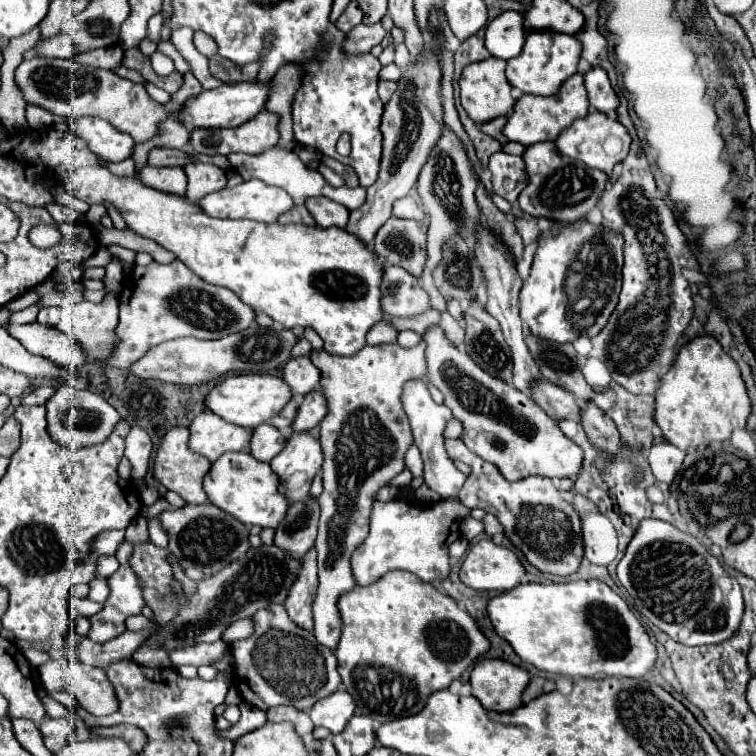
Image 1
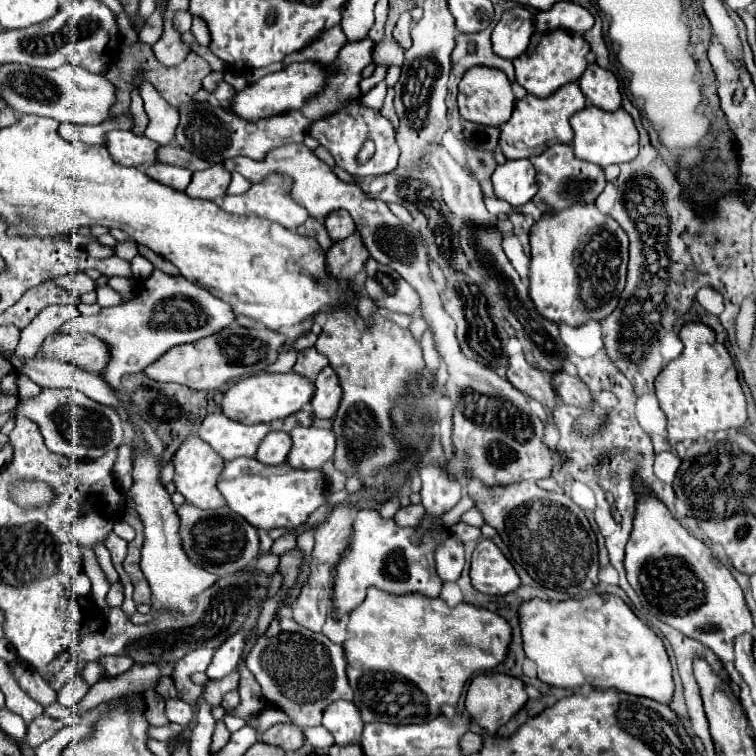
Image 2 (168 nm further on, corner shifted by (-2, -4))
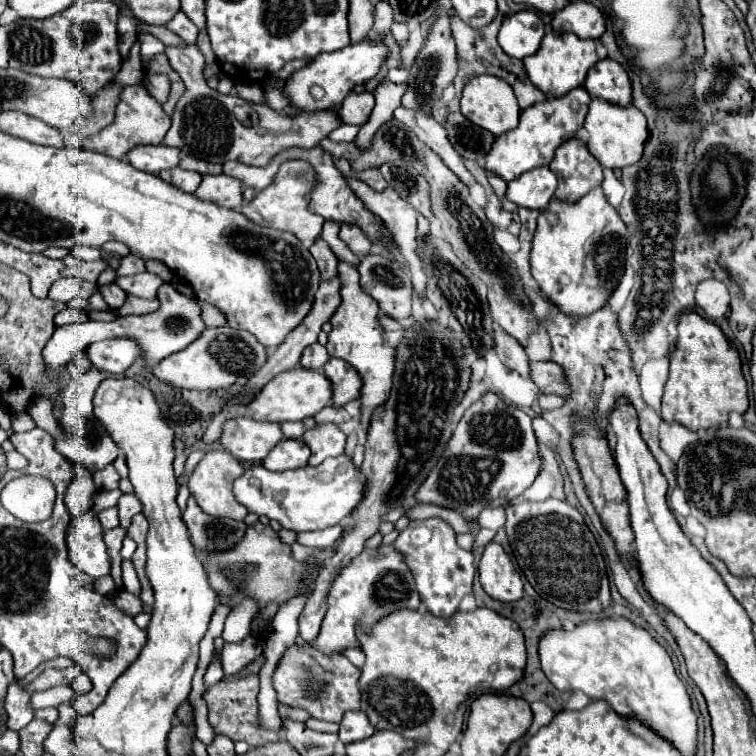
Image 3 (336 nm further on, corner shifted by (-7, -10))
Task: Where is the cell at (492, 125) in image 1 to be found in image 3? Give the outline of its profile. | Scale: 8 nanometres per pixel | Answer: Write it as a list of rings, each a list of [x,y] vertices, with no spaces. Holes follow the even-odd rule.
[[[449,111],[445,115],[443,123],[449,141],[453,143],[455,151],[463,159],[473,159],[473,161],[483,161],[483,157],[489,153],[489,147],[493,145],[495,137],[489,135],[489,131],[477,127],[469,119],[465,119],[459,111]]]

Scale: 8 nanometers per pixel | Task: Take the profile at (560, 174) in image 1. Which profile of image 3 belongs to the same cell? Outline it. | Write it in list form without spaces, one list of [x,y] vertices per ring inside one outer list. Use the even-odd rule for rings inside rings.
[[[577,137],[557,147],[549,167],[559,179],[555,197],[565,201],[577,201],[603,183],[603,167],[589,155],[589,149]]]

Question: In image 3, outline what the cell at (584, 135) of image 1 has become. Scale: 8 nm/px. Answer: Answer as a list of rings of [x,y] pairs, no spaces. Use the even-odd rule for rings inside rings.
[[[591,99],[589,113],[585,119],[585,129],[589,133],[589,151],[597,157],[597,161],[607,169],[623,169],[627,165],[633,165],[641,159],[643,147],[647,141],[647,123],[645,115],[629,105],[629,107],[617,107],[615,103],[609,103],[605,99]]]

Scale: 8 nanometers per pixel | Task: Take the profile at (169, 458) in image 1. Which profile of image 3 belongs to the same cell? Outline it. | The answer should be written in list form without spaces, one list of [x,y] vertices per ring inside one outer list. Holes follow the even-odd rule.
[[[207,451],[205,457],[201,459],[201,463],[195,467],[191,479],[189,479],[189,491],[207,515],[213,515],[213,517],[219,517],[219,519],[227,517],[227,519],[243,521],[249,511],[233,495],[233,481],[237,477],[241,477],[243,471],[245,471],[243,463],[239,459],[235,459],[231,453],[227,453],[227,451]]]

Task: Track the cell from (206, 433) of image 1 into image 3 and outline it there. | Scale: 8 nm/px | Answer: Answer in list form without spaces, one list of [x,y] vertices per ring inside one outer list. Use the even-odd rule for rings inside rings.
[[[251,415],[233,417],[223,425],[219,443],[243,463],[261,463],[283,439],[279,423],[255,421]]]

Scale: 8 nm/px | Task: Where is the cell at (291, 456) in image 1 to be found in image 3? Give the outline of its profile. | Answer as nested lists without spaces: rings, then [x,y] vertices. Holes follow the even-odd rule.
[[[335,423],[315,425],[303,435],[305,445],[311,449],[309,465],[319,465],[327,457],[337,457],[345,449],[345,433]]]

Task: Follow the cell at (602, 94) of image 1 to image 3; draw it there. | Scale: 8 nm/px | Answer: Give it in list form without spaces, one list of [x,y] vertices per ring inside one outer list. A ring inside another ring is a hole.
[[[601,59],[587,75],[585,89],[591,97],[605,99],[615,105],[627,105],[631,101],[631,79],[619,61]]]

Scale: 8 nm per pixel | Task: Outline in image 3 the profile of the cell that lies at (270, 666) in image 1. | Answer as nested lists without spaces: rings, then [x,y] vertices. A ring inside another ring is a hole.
[[[295,643],[291,649],[285,651],[275,675],[273,685],[277,691],[279,703],[289,707],[299,707],[311,713],[315,719],[339,723],[343,713],[361,707],[361,693],[359,693],[359,669],[345,657],[345,655],[321,655],[313,647],[305,647]]]

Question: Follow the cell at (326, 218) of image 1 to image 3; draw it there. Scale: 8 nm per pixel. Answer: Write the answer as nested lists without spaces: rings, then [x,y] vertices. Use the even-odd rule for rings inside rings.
[[[343,223],[343,225],[341,225],[339,239],[345,241],[347,247],[349,247],[355,255],[359,255],[359,257],[367,255],[367,253],[371,251],[371,245],[373,245],[373,243],[369,241],[369,237],[367,237],[357,225],[353,225],[353,223]]]

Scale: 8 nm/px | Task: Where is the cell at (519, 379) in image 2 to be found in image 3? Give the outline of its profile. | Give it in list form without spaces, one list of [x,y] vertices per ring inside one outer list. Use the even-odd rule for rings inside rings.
[[[501,329],[495,331],[495,353],[503,361],[503,365],[507,365],[511,371],[529,375],[529,361],[521,343],[517,343],[517,339],[509,337]]]

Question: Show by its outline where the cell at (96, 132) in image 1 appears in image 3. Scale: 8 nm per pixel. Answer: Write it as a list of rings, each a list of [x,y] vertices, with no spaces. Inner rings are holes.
[[[139,145],[125,157],[133,167],[149,173],[173,169],[181,161],[181,151],[169,145]]]

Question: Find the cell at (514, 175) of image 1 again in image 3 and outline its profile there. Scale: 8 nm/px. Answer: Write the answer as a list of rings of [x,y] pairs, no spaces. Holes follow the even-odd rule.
[[[535,167],[507,185],[507,199],[519,207],[543,209],[553,199],[557,177],[549,167]]]

